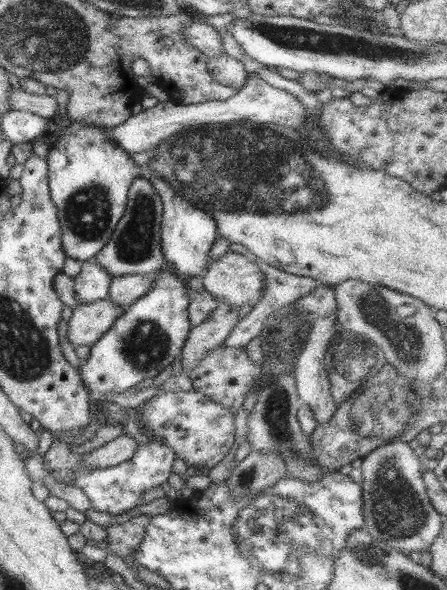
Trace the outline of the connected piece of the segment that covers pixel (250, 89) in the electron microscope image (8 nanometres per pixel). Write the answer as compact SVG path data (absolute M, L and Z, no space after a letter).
M247 74L247 77L245 84L239 88L236 94L224 99L224 101L212 100L205 103L192 103L192 105L181 105L167 101L158 102L154 107L128 117L124 123L120 123L116 127L102 128L102 132L104 132L106 140L110 140L110 143L114 142L124 152L132 155L132 153L140 153L141 151L152 151L156 145L164 143L174 133L185 130L186 127L192 127L192 125L253 120L259 124L273 123L296 129L303 123L304 119L312 118L312 114L299 103L294 95L272 87L262 81L257 74Z

